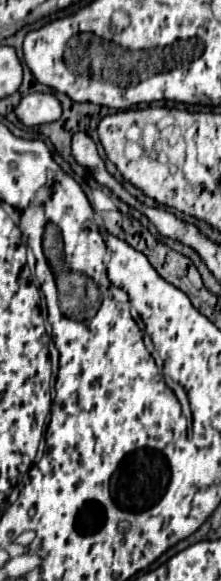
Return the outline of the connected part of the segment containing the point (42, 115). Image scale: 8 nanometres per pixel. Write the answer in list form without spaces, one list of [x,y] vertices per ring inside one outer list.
[[[32,92],[20,100],[16,116],[26,126],[48,124],[62,116],[62,104],[52,92]]]

